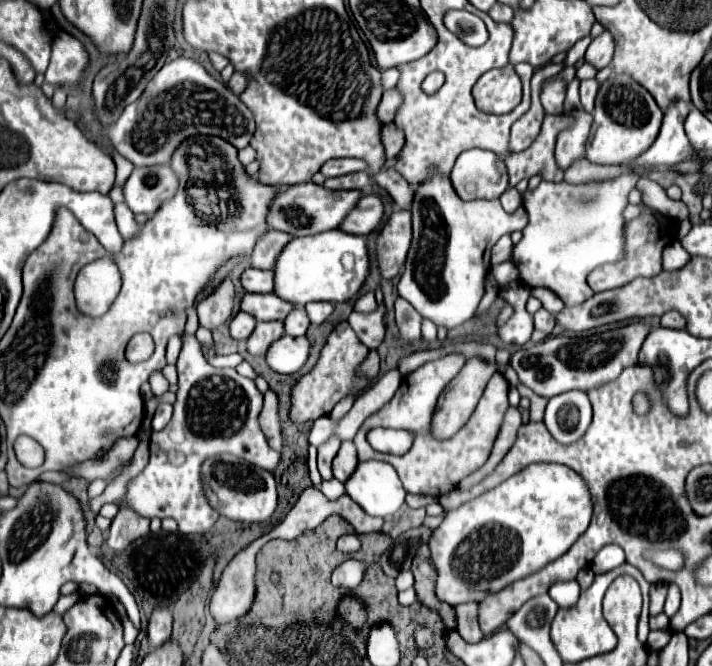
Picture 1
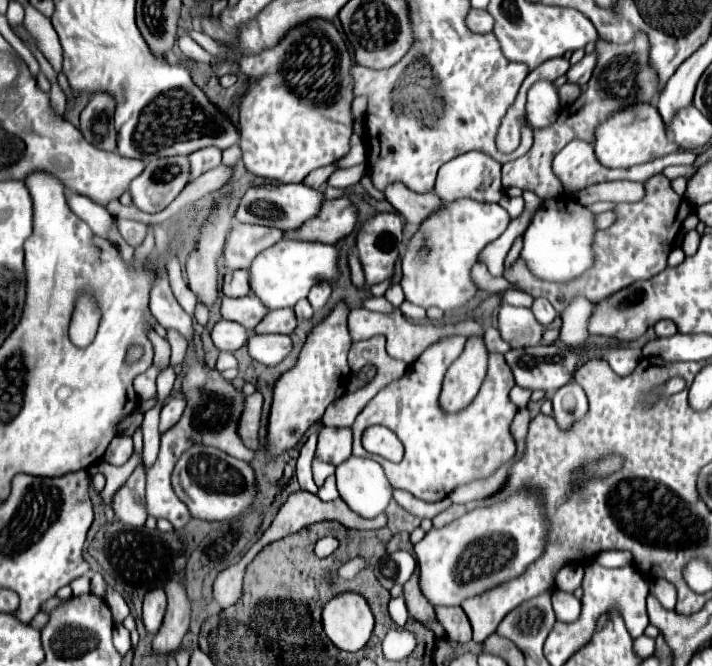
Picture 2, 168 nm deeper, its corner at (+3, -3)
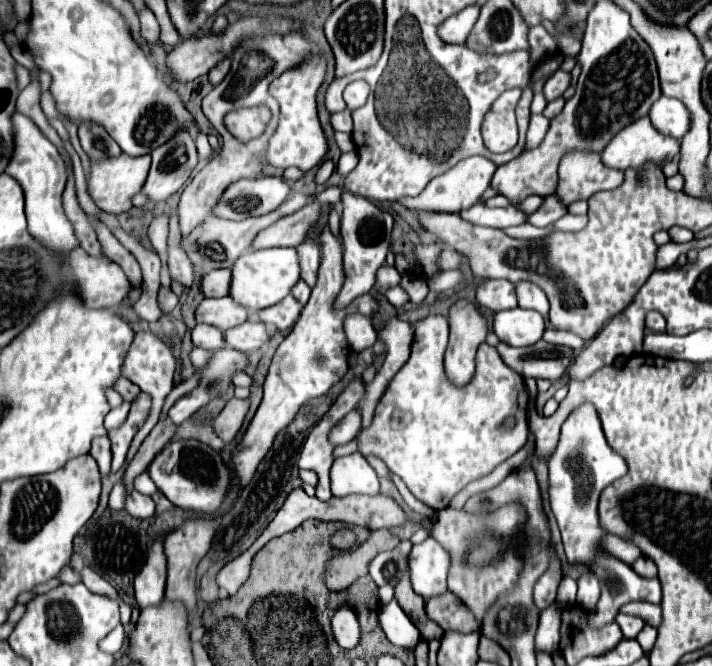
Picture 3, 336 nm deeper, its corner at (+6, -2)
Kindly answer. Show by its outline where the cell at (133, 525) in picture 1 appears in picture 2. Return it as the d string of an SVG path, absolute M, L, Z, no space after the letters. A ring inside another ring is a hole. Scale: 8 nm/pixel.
M138 465L124 487L112 499L112 509L116 513L116 521L130 523L132 527L142 527L146 523L146 509L144 509L144 465Z

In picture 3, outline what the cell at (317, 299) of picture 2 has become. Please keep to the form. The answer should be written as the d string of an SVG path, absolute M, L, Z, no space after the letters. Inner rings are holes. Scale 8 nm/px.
M313 238L305 240L305 244L299 244L295 246L297 248L297 256L299 256L299 264L301 264L301 278L313 286L315 284L315 278L317 278L317 268L319 268L319 260L321 260L321 254L319 254L319 246L315 244Z

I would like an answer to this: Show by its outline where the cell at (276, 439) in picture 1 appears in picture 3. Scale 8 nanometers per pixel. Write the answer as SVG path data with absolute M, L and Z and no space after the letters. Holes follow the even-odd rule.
M231 398L225 408L219 412L219 416L213 420L213 430L217 430L217 436L221 436L221 440L225 440L227 444L233 442L235 434L239 432L245 414L249 410L249 400L239 400L239 398Z

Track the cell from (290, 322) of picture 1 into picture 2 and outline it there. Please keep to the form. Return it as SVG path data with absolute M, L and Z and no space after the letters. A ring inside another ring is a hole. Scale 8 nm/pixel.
M306 299L296 303L296 307L294 307L294 313L296 313L296 319L298 319L298 321L312 319L312 315L314 315L314 311L312 311L312 307L310 307L310 303L308 303Z

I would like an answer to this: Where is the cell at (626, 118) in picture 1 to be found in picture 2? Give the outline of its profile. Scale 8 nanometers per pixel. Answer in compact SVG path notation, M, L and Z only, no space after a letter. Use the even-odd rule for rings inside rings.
M652 103L628 105L628 107L620 109L618 113L612 113L612 117L608 117L596 129L594 153L596 153L596 159L604 167L632 167L632 165L654 161L654 159L658 159L666 153L672 153L676 149L678 147L672 141L668 141L664 121Z

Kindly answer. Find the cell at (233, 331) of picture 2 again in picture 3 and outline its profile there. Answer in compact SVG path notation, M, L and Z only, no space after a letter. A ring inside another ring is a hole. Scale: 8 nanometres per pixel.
M197 324L191 330L191 342L193 342L193 346L205 348L205 350L219 350L225 346L223 332L209 324Z

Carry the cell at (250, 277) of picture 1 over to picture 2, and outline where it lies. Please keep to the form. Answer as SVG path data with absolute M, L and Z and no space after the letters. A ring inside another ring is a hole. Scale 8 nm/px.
M230 271L224 275L224 287L222 293L226 297L246 297L250 295L250 277L248 271Z

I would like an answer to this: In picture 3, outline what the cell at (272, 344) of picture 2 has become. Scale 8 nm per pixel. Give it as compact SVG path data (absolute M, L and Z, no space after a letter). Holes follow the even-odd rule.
M245 322L237 328L225 330L223 336L225 336L225 346L235 348L239 352L247 352L247 354L263 348L271 338L265 324L261 324L261 322Z

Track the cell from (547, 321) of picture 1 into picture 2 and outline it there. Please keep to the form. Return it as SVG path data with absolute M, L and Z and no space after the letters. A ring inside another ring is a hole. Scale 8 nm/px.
M542 297L534 299L532 313L534 313L536 321L540 321L540 325L542 325L542 327L548 327L548 325L554 321L554 317L558 315L558 313L556 313L556 309L550 305L550 301L546 301L546 299L542 299Z

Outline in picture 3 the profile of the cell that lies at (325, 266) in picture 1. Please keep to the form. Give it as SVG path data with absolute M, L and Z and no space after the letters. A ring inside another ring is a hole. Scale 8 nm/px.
M295 248L255 250L239 256L233 264L229 296L247 310L263 310L283 300L299 280L299 260Z

